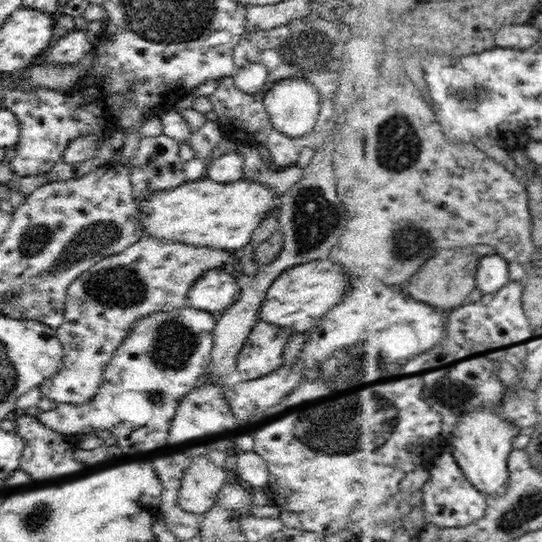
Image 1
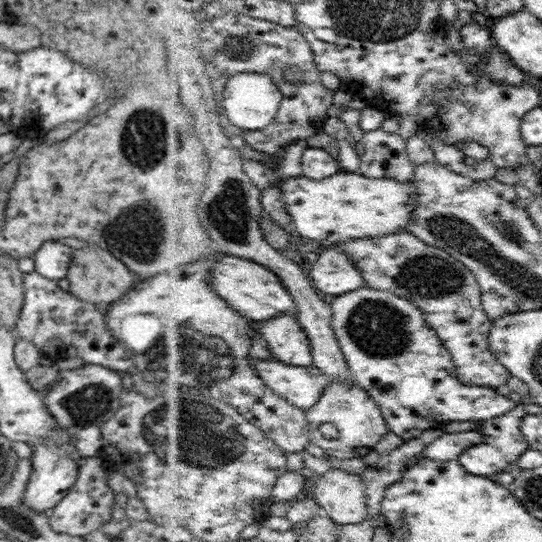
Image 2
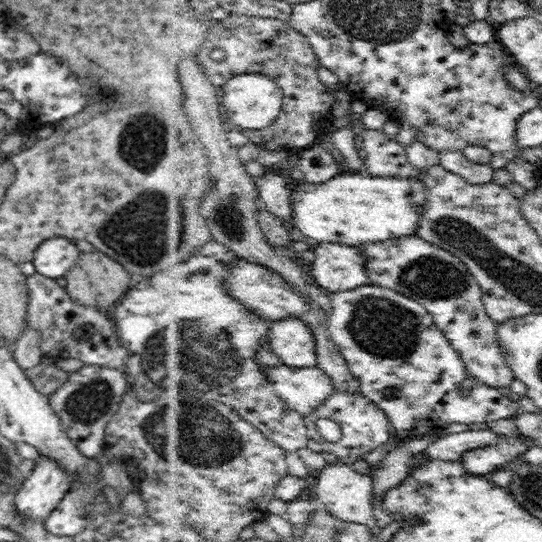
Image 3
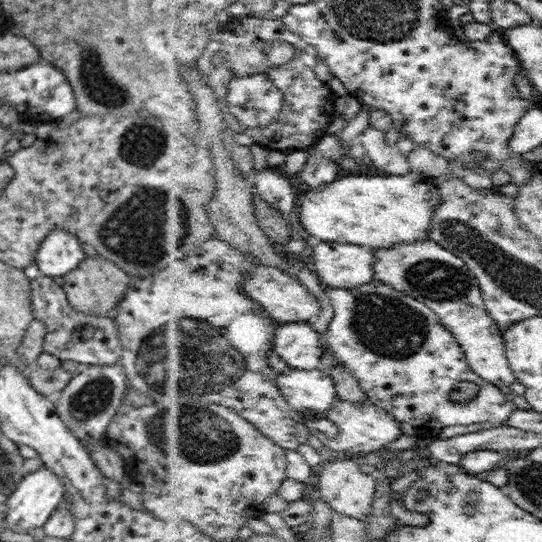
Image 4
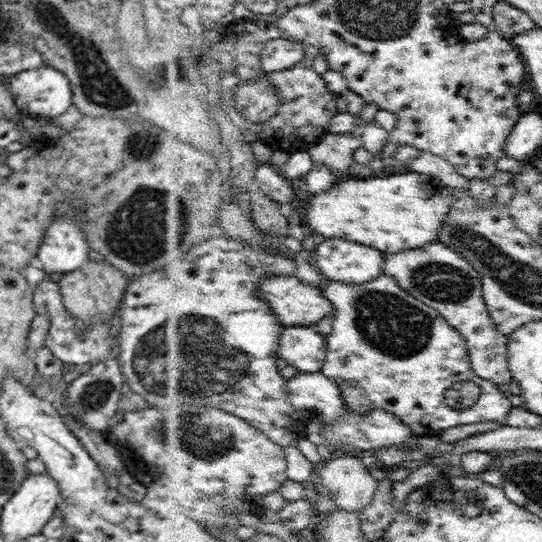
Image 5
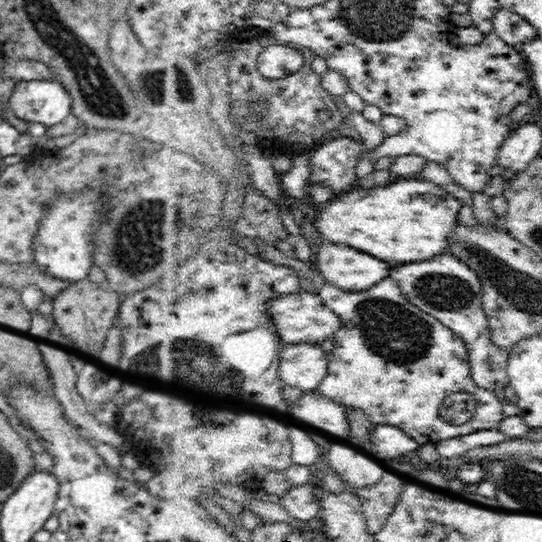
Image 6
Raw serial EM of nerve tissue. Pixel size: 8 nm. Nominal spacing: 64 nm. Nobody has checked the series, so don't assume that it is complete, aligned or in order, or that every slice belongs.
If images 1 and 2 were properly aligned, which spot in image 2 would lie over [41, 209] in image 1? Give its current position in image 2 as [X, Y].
[502, 201]

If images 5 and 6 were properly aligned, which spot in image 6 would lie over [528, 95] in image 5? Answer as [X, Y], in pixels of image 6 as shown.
[527, 100]

